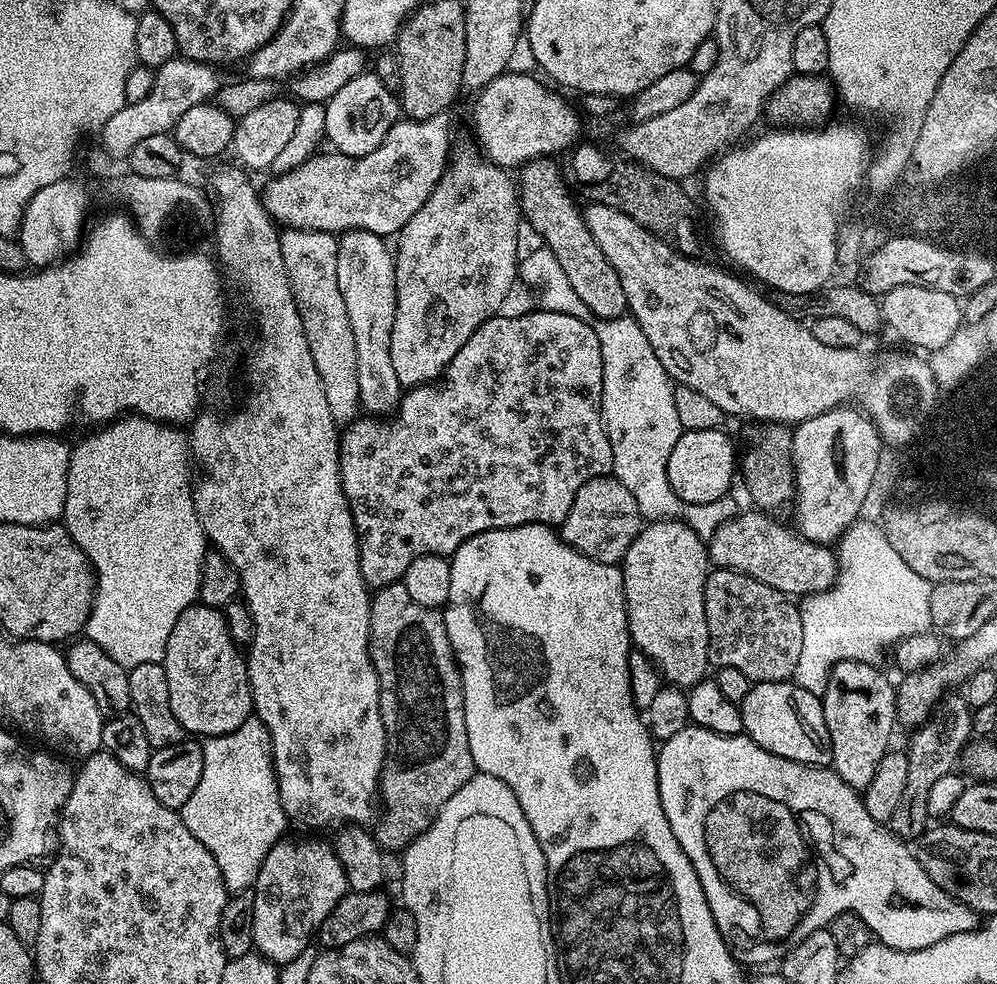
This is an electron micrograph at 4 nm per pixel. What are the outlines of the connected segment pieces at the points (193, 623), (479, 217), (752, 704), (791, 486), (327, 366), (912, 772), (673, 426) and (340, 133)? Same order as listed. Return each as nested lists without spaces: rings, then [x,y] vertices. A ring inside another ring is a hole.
[[[197,602],[182,610],[182,618],[170,630],[162,663],[170,686],[170,710],[185,733],[196,738],[230,734],[253,715],[246,656],[230,638],[221,609]]]
[[[475,147],[451,153],[438,186],[422,202],[422,210],[395,237],[397,310],[390,336],[390,357],[398,382],[405,389],[440,379],[448,363],[466,346],[470,334],[501,311],[504,299],[518,284],[518,251],[522,213],[518,184],[505,169],[485,158]]]
[[[792,680],[762,682],[752,685],[750,694],[746,694],[739,706],[744,732],[755,744],[762,746],[762,750],[803,764],[831,765],[830,734],[826,730],[824,706],[819,695]]]
[[[756,422],[748,432],[748,449],[743,449],[738,460],[738,472],[744,476],[744,484],[748,487],[748,496],[757,509],[769,514],[776,511],[784,503],[791,501],[796,486],[796,474],[792,462],[793,429],[783,424]]]
[[[287,228],[280,232],[283,262],[286,263],[288,280],[295,294],[311,358],[323,382],[326,404],[336,422],[347,426],[359,417],[362,407],[358,390],[356,344],[337,281],[337,244],[337,237],[331,232],[302,231],[300,228]]]
[[[948,694],[936,705],[928,721],[911,733],[912,741],[906,745],[908,754],[906,786],[898,807],[894,809],[894,814],[887,823],[890,831],[901,840],[914,842],[930,827],[930,817],[926,806],[926,801],[930,799],[930,786],[934,786],[938,778],[943,778],[945,774],[954,771],[960,751],[962,756],[965,749],[969,747],[973,739],[971,738],[972,716],[974,716],[973,709],[968,707],[963,695]]]
[[[631,315],[613,320],[593,319],[591,325],[594,334],[598,334],[598,346],[602,350],[602,390],[598,407],[612,447],[611,475],[634,494],[634,502],[638,502],[638,510],[645,521],[679,518],[691,528],[699,529],[697,505],[683,504],[666,478],[670,450],[674,450],[674,442],[678,442],[682,431],[674,410],[672,377],[662,362],[658,362],[654,346],[650,346],[646,334],[642,334]]]
[[[365,70],[360,76],[351,78],[324,104],[324,108],[327,143],[332,143],[329,145],[344,156],[370,154],[370,150],[380,145],[382,138],[386,138],[388,131],[402,116],[397,93],[387,88],[372,70]]]

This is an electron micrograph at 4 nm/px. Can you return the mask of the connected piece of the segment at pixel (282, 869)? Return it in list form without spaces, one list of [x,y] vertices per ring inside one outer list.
[[[315,835],[292,836],[282,838],[266,854],[260,867],[260,873],[254,885],[254,926],[252,927],[253,947],[265,959],[275,964],[285,964],[292,961],[311,945],[313,938],[319,933],[319,928],[326,920],[330,910],[338,904],[344,895],[350,891],[346,882],[346,874],[342,870],[342,862],[338,862],[338,854],[331,843],[315,840]]]

